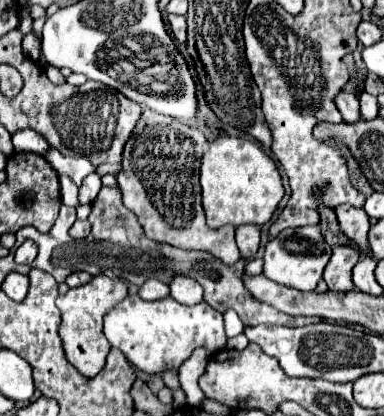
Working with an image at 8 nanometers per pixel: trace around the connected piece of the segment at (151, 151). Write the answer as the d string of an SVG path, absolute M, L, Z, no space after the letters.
M145 109L125 143L123 169L117 175L117 183L125 207L137 215L149 239L187 251L205 251L225 265L233 265L241 259L235 245L235 227L225 225L223 229L209 229L205 223L199 185L203 147L205 137L201 131L191 129L173 117Z

